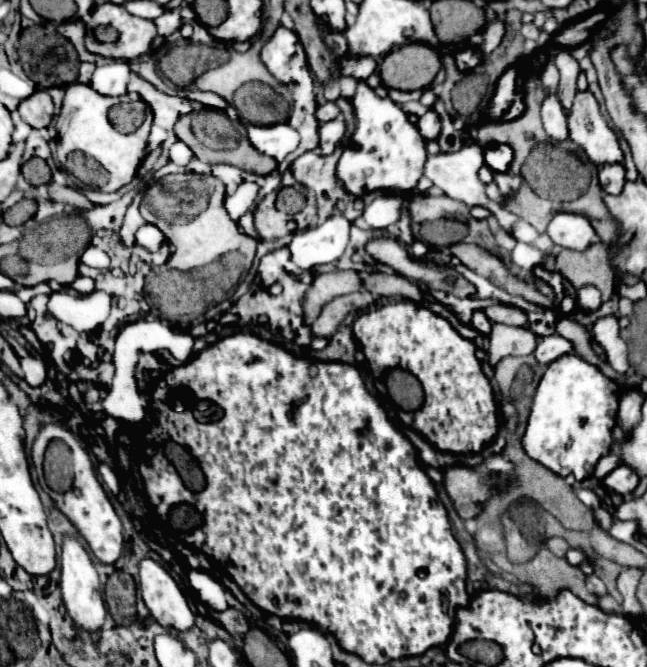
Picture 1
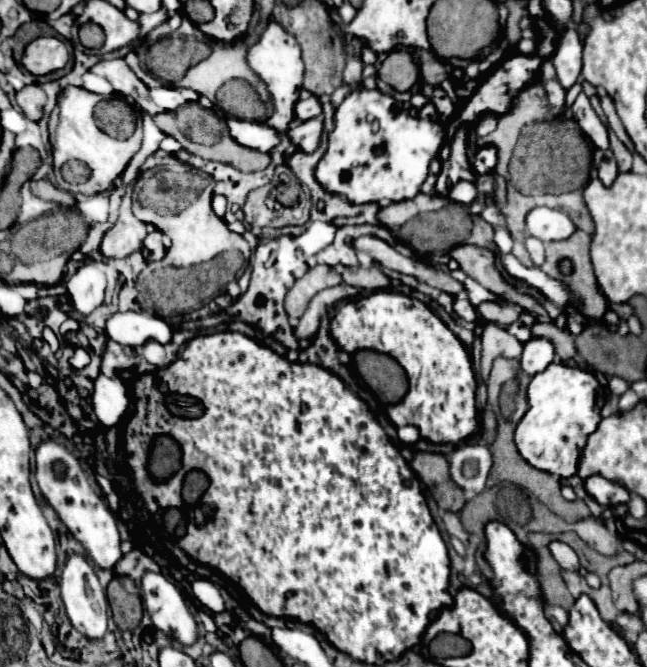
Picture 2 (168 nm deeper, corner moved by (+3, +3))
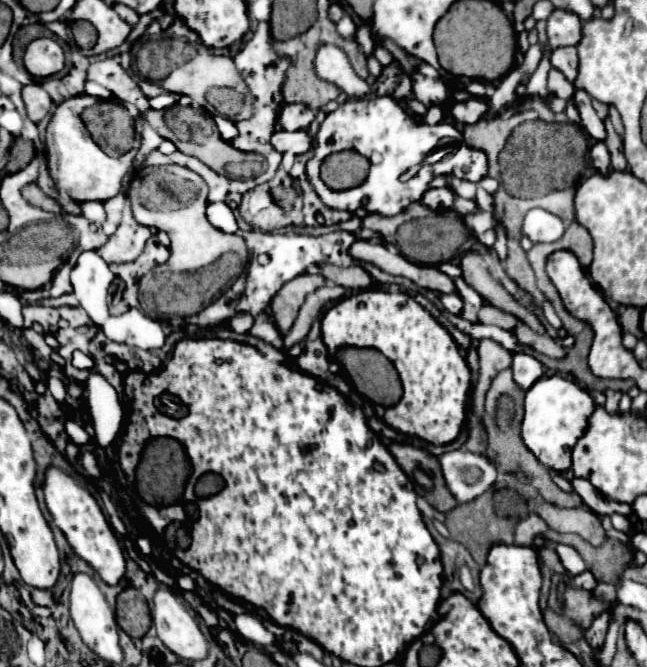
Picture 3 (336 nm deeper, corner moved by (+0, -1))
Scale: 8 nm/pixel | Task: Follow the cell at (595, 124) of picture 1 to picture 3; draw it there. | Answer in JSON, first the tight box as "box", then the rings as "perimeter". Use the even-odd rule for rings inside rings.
{"box":[574,91,606,141],"perimeter":[[[576,91],[574,93],[574,105],[582,117],[582,127],[588,131],[588,135],[596,141],[602,141],[606,137],[606,129],[604,129],[604,123],[602,119],[596,115],[590,99],[588,99],[588,93],[584,91]]]}

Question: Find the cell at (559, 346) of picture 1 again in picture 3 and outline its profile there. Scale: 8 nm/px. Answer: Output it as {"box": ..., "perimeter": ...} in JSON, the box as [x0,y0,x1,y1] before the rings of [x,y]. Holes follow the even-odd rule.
{"box":[512,353,544,391],"perimeter":[[[514,353],[512,355],[512,373],[514,373],[516,385],[522,391],[528,391],[544,375],[544,367],[542,367],[540,361],[536,361],[530,355]]]}

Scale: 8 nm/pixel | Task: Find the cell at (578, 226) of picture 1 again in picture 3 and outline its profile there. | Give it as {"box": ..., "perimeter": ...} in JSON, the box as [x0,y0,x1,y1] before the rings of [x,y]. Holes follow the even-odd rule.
{"box":[522,209,564,243],"perimeter":[[[530,209],[524,217],[522,233],[532,243],[552,243],[558,241],[564,233],[564,221],[544,209]]]}

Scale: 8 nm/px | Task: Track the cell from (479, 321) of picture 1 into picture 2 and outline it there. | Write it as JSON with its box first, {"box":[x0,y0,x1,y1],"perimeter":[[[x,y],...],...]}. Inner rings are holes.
{"box":[455,299,477,321],"perimeter":[[[455,299],[455,313],[461,319],[465,319],[465,321],[477,321],[477,311],[475,311],[475,307],[469,301]]]}

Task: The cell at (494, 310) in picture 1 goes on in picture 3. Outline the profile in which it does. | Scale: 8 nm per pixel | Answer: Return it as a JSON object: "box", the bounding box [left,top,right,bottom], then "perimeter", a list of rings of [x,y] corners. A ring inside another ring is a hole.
{"box":[478,305,516,331],"perimeter":[[[482,305],[480,313],[478,313],[478,321],[484,323],[484,325],[496,325],[496,327],[502,327],[506,331],[512,331],[516,327],[516,317],[512,317],[510,313],[504,313],[492,305]]]}

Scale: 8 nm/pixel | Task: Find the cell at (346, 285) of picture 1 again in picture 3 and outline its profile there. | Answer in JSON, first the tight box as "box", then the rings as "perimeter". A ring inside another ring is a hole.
{"box":[270,275,324,335],"perimeter":[[[298,275],[292,281],[284,283],[282,289],[274,295],[270,301],[270,315],[276,325],[276,329],[284,335],[292,327],[292,321],[296,319],[296,313],[300,305],[304,303],[304,297],[312,291],[316,291],[320,285],[324,285],[324,277],[314,275]]]}

